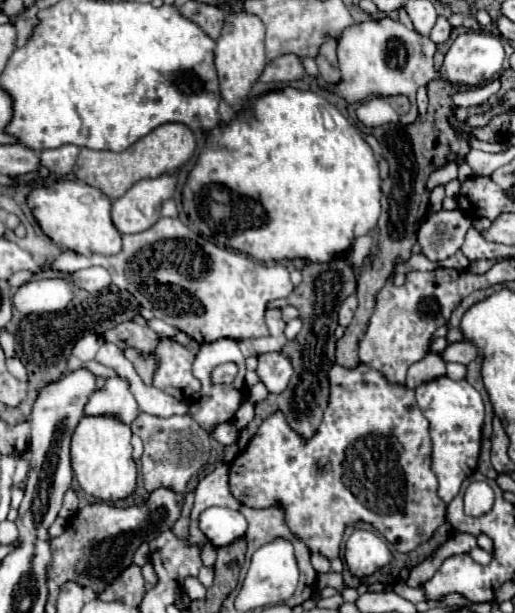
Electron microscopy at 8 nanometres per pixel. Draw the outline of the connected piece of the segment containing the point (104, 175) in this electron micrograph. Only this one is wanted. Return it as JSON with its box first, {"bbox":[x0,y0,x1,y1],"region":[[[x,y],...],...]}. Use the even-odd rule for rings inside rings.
{"bbox":[74,123,196,199],"region":[[[164,123],[164,125],[156,127],[152,133],[148,133],[146,137],[142,137],[140,141],[136,141],[132,147],[128,147],[126,151],[120,151],[120,153],[80,149],[80,155],[78,155],[78,161],[74,167],[74,175],[82,183],[98,187],[110,199],[118,199],[140,179],[172,173],[174,169],[178,169],[180,165],[190,161],[190,157],[194,155],[194,149],[196,149],[194,133],[186,125]]]}

